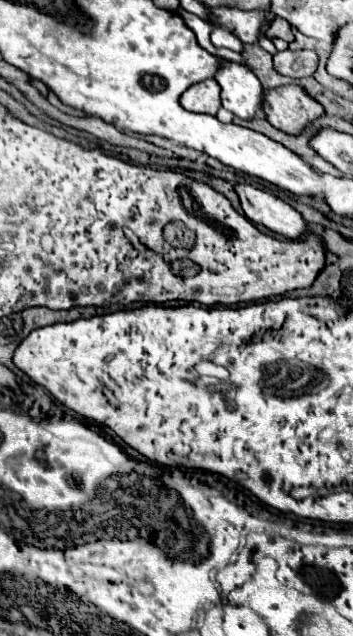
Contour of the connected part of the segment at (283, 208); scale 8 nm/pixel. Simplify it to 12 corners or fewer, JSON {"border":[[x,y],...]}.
{"border":[[250,184],[234,188],[246,218],[288,240],[308,234],[302,214]]}

